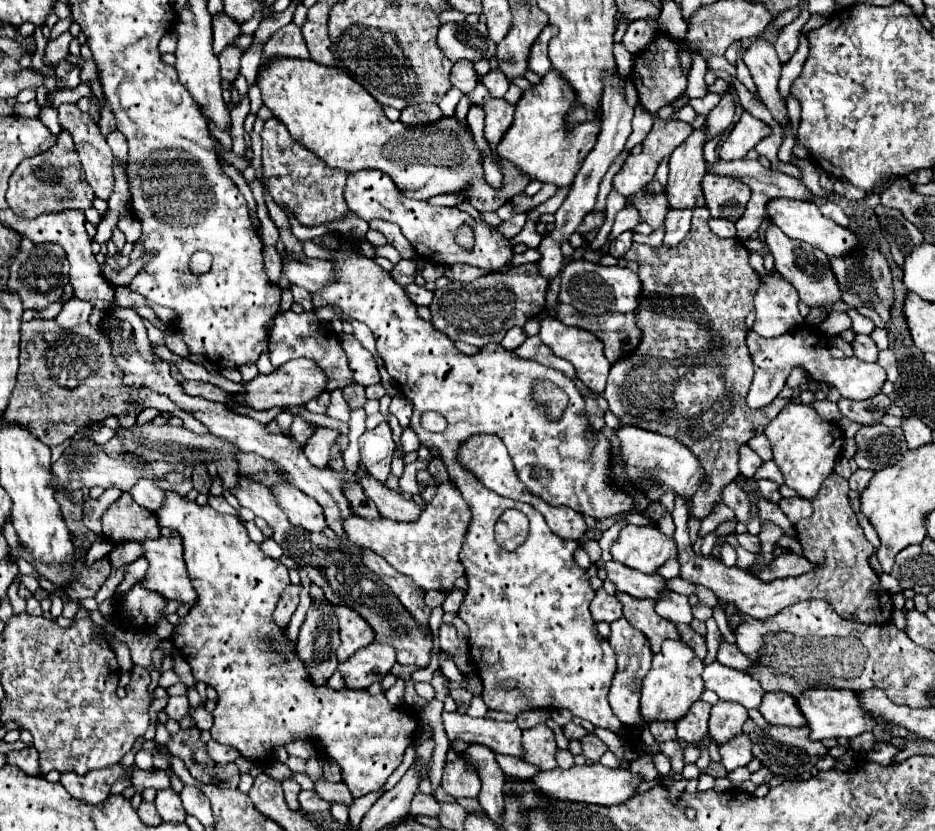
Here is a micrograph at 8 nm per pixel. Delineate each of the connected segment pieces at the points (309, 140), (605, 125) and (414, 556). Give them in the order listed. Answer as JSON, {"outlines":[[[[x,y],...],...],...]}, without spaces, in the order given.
{"outlines":[[[[275,57],[259,67],[257,85],[263,95],[263,105],[267,105],[273,111],[273,115],[285,123],[291,137],[303,147],[307,147],[309,151],[313,151],[319,159],[329,163],[329,167],[339,167],[347,173],[361,171],[361,169],[379,169],[387,173],[393,179],[393,183],[411,199],[427,201],[433,195],[469,189],[467,199],[477,211],[497,211],[503,203],[507,203],[511,197],[521,193],[529,183],[527,175],[521,175],[521,171],[517,171],[513,165],[501,163],[501,159],[497,159],[505,175],[505,187],[501,191],[495,191],[483,179],[481,155],[473,145],[469,127],[461,127],[455,117],[445,117],[441,119],[441,123],[435,123],[433,127],[425,127],[425,129],[405,127],[399,121],[391,123],[385,117],[381,105],[357,81],[349,79],[349,75],[345,75],[345,71],[337,67],[325,67],[311,59]]],[[[617,73],[617,91],[605,91],[605,107],[601,107],[601,131],[597,135],[597,141],[593,145],[593,149],[587,153],[579,173],[575,175],[575,181],[569,189],[569,195],[567,199],[563,201],[563,205],[557,209],[555,213],[555,227],[553,231],[549,231],[547,237],[543,237],[541,245],[537,247],[537,251],[541,253],[541,259],[537,261],[537,267],[539,267],[539,275],[545,277],[545,279],[553,279],[557,277],[557,271],[561,269],[561,263],[563,263],[563,253],[561,253],[561,243],[569,241],[569,237],[577,231],[577,227],[581,225],[583,217],[593,211],[595,207],[595,201],[597,201],[597,193],[599,193],[599,183],[603,179],[603,175],[607,173],[607,169],[611,167],[611,163],[625,151],[625,143],[627,143],[627,137],[631,135],[631,119],[633,119],[633,107],[627,105],[625,101],[625,95],[623,95],[623,79],[621,75]]],[[[451,481],[439,483],[435,497],[425,505],[421,517],[413,523],[393,523],[391,519],[367,521],[361,517],[349,517],[345,521],[345,531],[351,543],[365,543],[373,547],[387,563],[391,563],[399,573],[413,579],[413,583],[425,591],[437,589],[443,593],[453,591],[453,583],[463,575],[459,561],[459,551],[465,539],[465,533],[471,525],[473,513],[465,503],[463,495]]]]}

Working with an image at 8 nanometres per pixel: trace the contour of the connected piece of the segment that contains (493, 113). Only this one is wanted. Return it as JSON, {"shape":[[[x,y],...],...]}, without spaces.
{"shape":[[[481,83],[467,97],[471,99],[471,105],[479,105],[485,111],[485,139],[491,143],[491,147],[495,147],[501,141],[501,135],[509,129],[515,107],[505,99],[491,97]]]}

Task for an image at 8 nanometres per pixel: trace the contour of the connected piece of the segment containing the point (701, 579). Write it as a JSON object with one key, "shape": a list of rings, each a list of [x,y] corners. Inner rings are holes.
{"shape":[[[837,473],[829,475],[829,479],[825,479],[825,483],[821,485],[821,491],[817,493],[817,499],[811,501],[813,515],[801,519],[801,523],[795,525],[803,553],[811,563],[817,565],[817,571],[789,579],[775,579],[769,583],[763,583],[759,577],[749,575],[739,567],[725,567],[721,561],[695,555],[687,531],[689,511],[685,499],[675,499],[675,509],[671,515],[675,521],[673,537],[677,539],[677,547],[679,547],[681,577],[689,583],[709,587],[723,603],[735,603],[739,611],[755,619],[773,617],[781,609],[803,599],[823,599],[837,611],[839,617],[847,621],[859,621],[863,625],[891,623],[895,611],[891,593],[879,585],[879,577],[873,575],[873,569],[867,563],[867,557],[875,553],[875,547],[865,539],[863,529],[855,517],[855,511],[849,505],[847,491],[849,485],[841,475]]]}

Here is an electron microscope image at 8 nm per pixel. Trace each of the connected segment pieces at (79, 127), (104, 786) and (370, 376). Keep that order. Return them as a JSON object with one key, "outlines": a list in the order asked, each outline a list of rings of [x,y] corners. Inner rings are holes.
{"outlines":[[[[59,105],[59,123],[65,131],[71,133],[73,141],[75,141],[75,147],[79,151],[79,157],[81,157],[81,165],[85,169],[85,175],[87,175],[87,181],[91,185],[91,189],[95,191],[95,195],[103,201],[107,201],[113,193],[113,187],[115,187],[115,177],[113,177],[113,153],[99,129],[99,125],[93,121],[93,117],[89,113],[83,113],[77,105]]],[[[117,763],[117,765],[105,767],[101,771],[89,771],[89,775],[63,773],[61,783],[69,791],[71,797],[75,797],[83,803],[89,803],[89,805],[97,805],[109,797],[107,793],[115,781],[131,779],[135,771],[137,771],[137,765],[131,765],[129,769],[125,769],[121,763]]],[[[343,333],[341,335],[341,347],[349,357],[349,367],[353,371],[353,379],[359,385],[369,387],[369,385],[375,385],[375,383],[381,381],[375,359],[371,357],[371,353],[367,349],[361,347],[361,343],[355,337]]]]}

